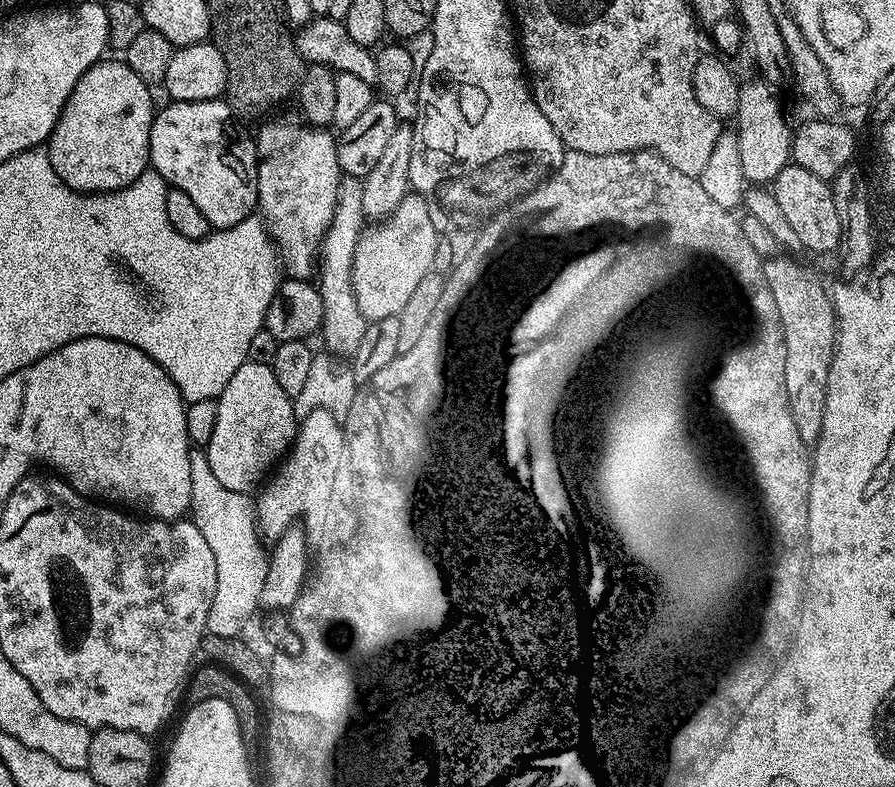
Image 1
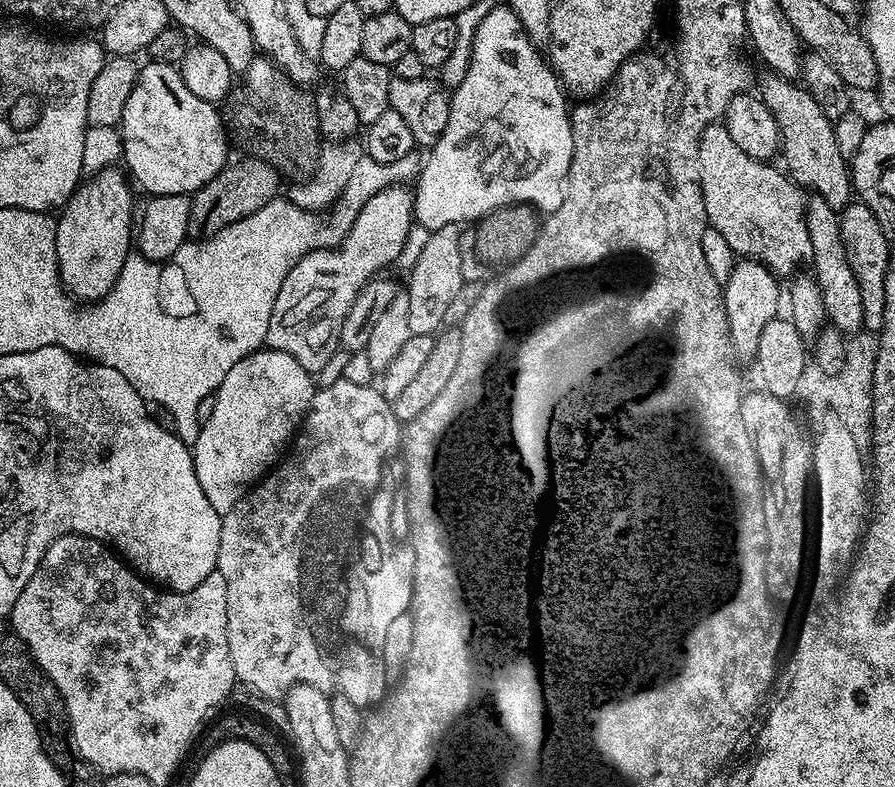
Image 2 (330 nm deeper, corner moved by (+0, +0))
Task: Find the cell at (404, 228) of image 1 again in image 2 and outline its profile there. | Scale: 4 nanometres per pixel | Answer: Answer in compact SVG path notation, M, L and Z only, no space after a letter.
M461 225L442 226L437 232L427 233L424 245L416 256L412 277L408 280L406 291L410 298L410 330L414 336L432 336L439 333L448 305L454 294L464 284L463 266L466 263L464 252L460 249Z

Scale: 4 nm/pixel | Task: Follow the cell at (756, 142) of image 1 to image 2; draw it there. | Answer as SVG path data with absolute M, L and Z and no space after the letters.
M740 258L733 263L732 273L722 284L722 295L724 297L724 313L728 323L728 340L732 344L732 350L737 361L751 361L758 350L758 338L761 337L762 329L766 324L778 316L782 308L782 288L779 288L777 277L765 264L759 264L757 260Z

